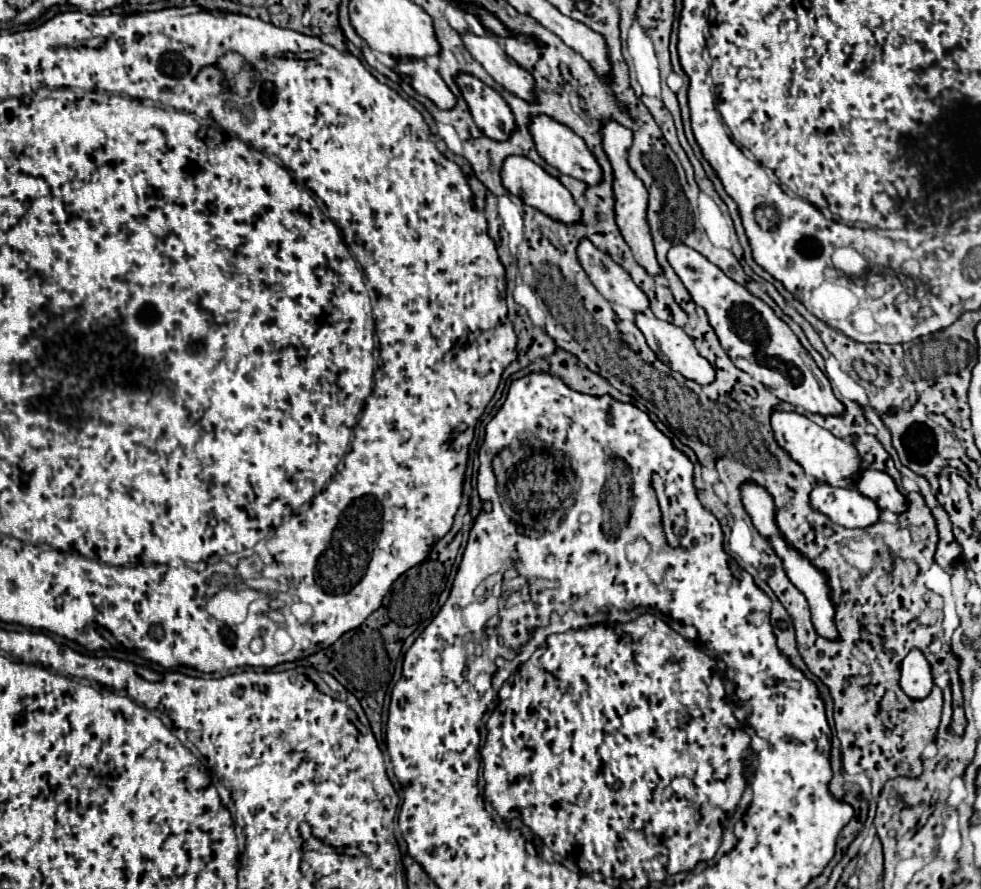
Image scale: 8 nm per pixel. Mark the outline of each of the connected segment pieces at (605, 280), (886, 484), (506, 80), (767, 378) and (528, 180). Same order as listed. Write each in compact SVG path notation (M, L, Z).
M580 240L578 262L588 274L596 290L610 302L618 302L632 312L648 312L646 294L632 282L630 274L616 264L606 252L598 250L590 240Z
M862 468L860 478L854 482L854 488L874 500L882 510L890 510L894 514L900 514L906 510L906 498L898 492L896 484L886 472Z
M470 32L460 34L466 50L472 54L472 58L484 66L484 70L502 84L508 92L512 92L518 98L534 100L534 78L520 68L512 58L506 56L506 52L498 46L498 42L490 36L476 36Z
M684 244L672 246L666 258L690 292L692 300L706 310L710 326L736 368L762 382L782 402L790 402L806 412L824 416L844 412L844 406L834 398L824 374L816 372L810 354L804 350L796 334L772 312L768 304L752 296L744 286L730 280L718 266Z
M516 154L508 156L508 158L504 160L504 164L502 164L500 176L502 176L504 188L506 188L510 194L522 198L528 206L538 208L538 210L544 212L546 216L556 218L556 220L566 222L566 224L572 224L572 222L580 220L580 208L574 204L572 194L560 184L558 178L550 176L548 172L544 172L538 164L534 164L534 162L528 160L526 156L516 156Z

